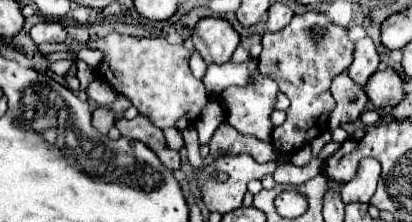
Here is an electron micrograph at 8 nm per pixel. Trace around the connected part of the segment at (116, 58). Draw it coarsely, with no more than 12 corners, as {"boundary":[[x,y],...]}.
{"boundary":[[108,34],[98,74],[162,130],[208,102],[190,50]]}

